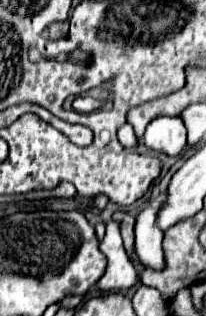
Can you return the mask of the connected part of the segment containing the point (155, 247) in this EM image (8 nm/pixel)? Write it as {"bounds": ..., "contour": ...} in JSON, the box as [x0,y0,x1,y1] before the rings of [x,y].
{"bounds":[136,195,164,269],"contour":[[[164,195],[150,201],[150,205],[136,217],[136,253],[144,267],[164,269],[164,251],[162,251],[162,233],[156,229],[156,213],[160,209]]]}

